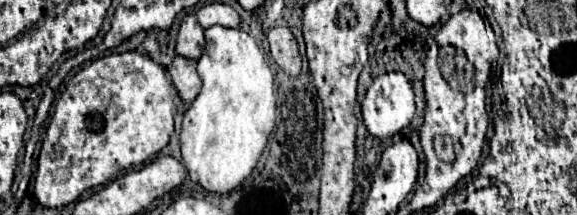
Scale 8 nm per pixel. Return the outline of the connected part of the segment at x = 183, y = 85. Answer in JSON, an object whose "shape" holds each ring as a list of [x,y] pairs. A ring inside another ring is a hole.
{"shape":[[[175,56],[173,66],[169,70],[179,96],[187,104],[191,104],[197,98],[199,90],[201,90],[201,78],[199,78],[195,66],[197,66],[195,60],[189,60],[189,58],[183,58],[183,56]]]}

